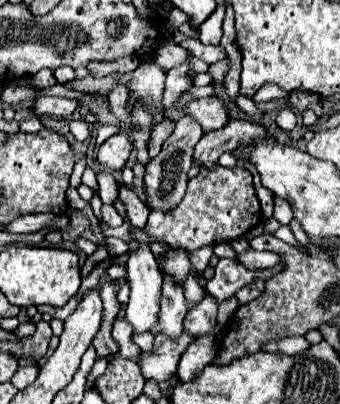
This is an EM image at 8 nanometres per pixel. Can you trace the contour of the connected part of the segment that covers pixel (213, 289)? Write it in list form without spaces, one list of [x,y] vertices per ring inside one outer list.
[[[221,258],[219,264],[215,266],[215,274],[211,280],[207,280],[207,286],[205,290],[209,294],[213,294],[219,302],[231,298],[235,292],[239,292],[245,284],[261,278],[261,280],[267,280],[269,276],[277,274],[281,270],[281,264],[277,264],[275,268],[269,268],[269,270],[247,270],[245,266],[241,266],[237,260],[233,258]]]

